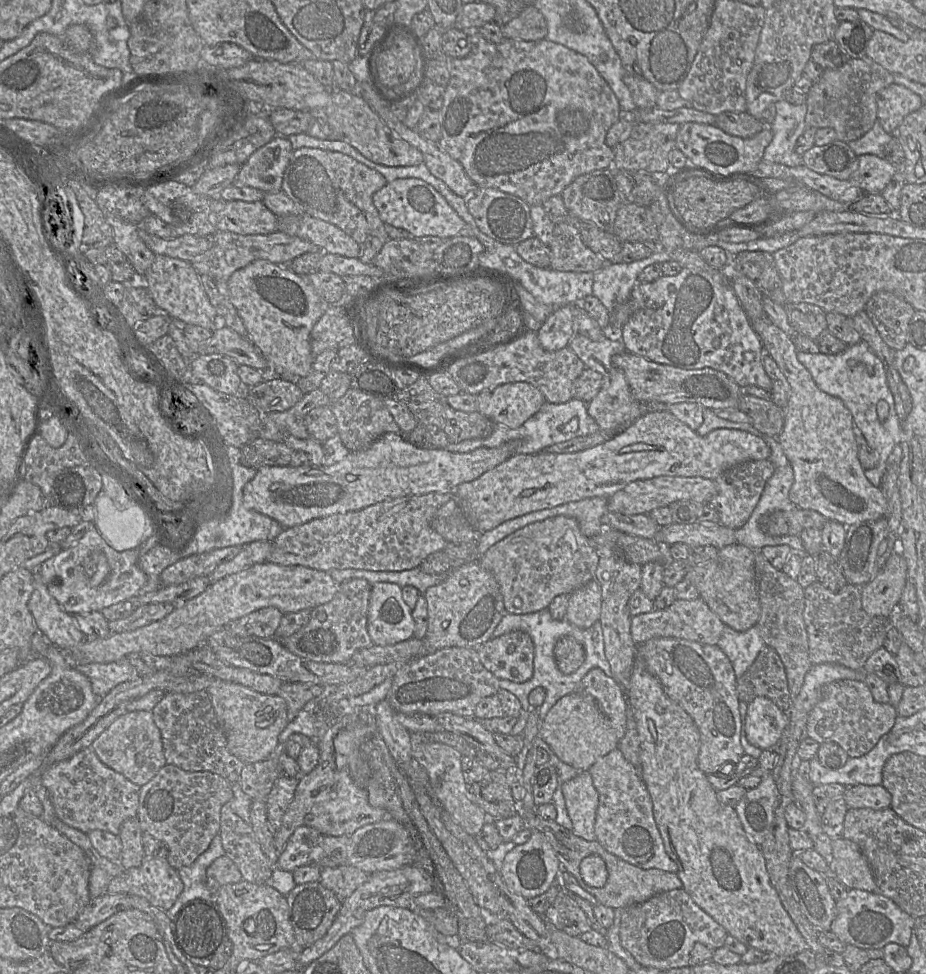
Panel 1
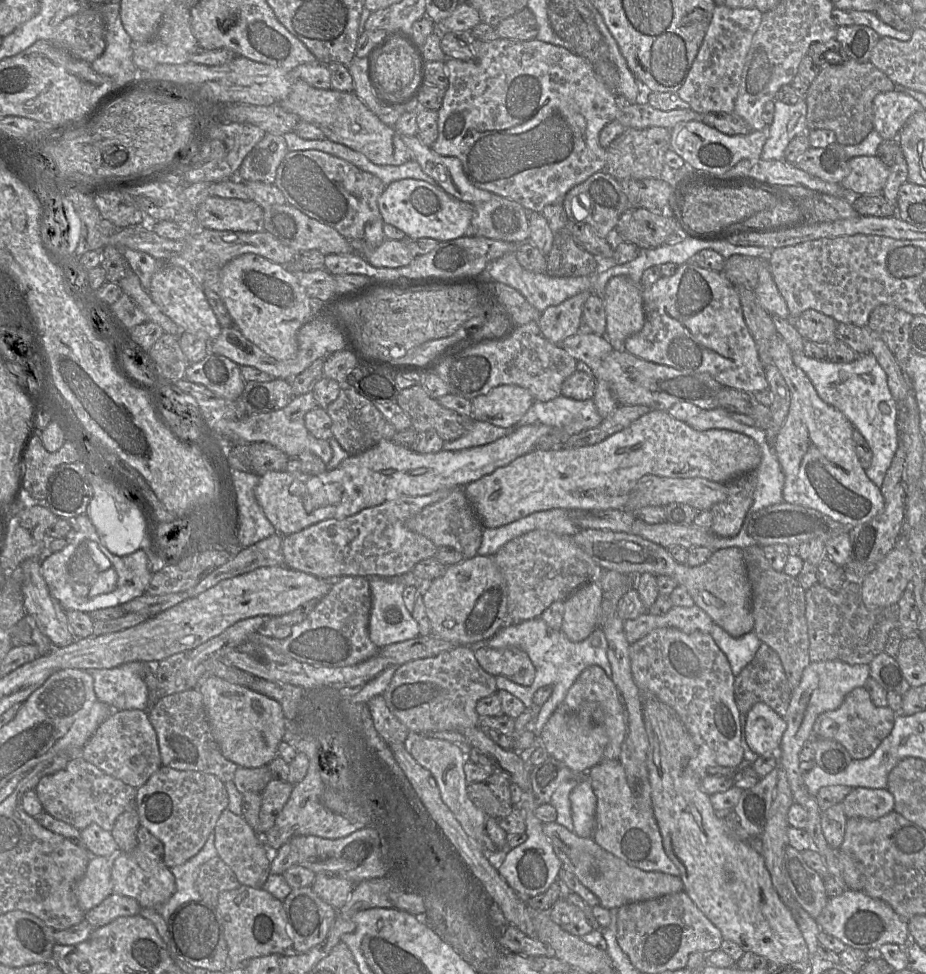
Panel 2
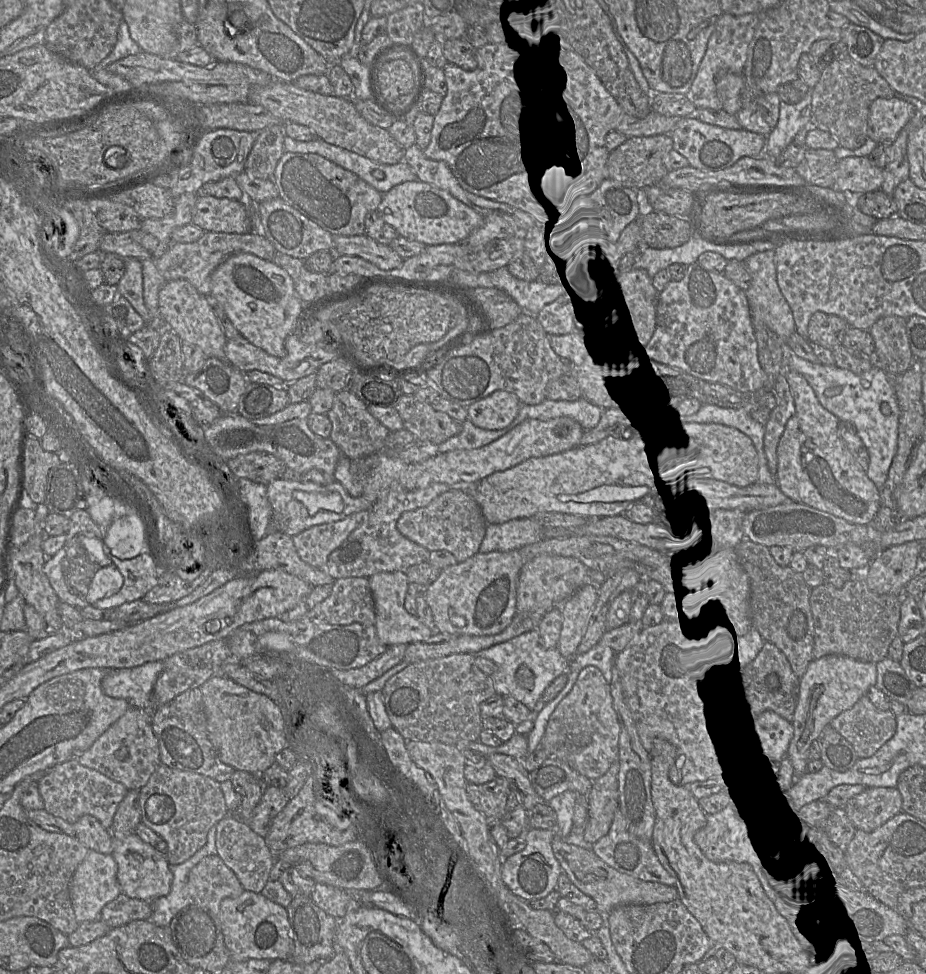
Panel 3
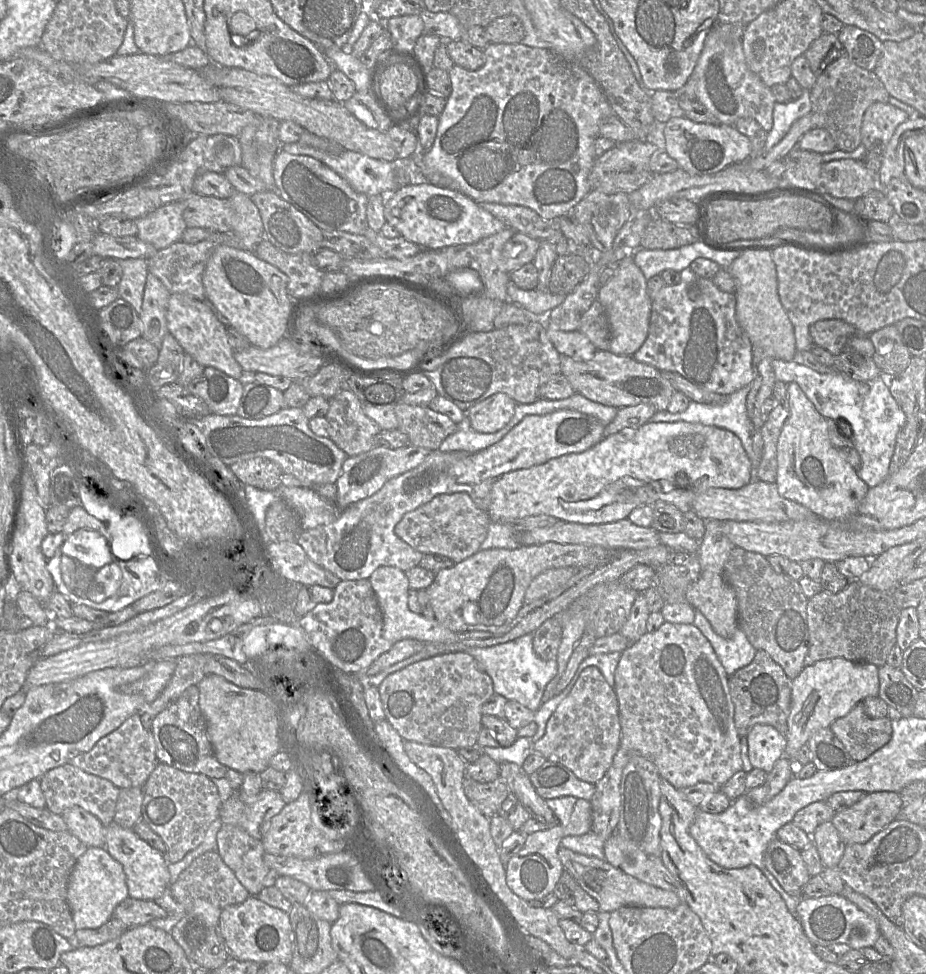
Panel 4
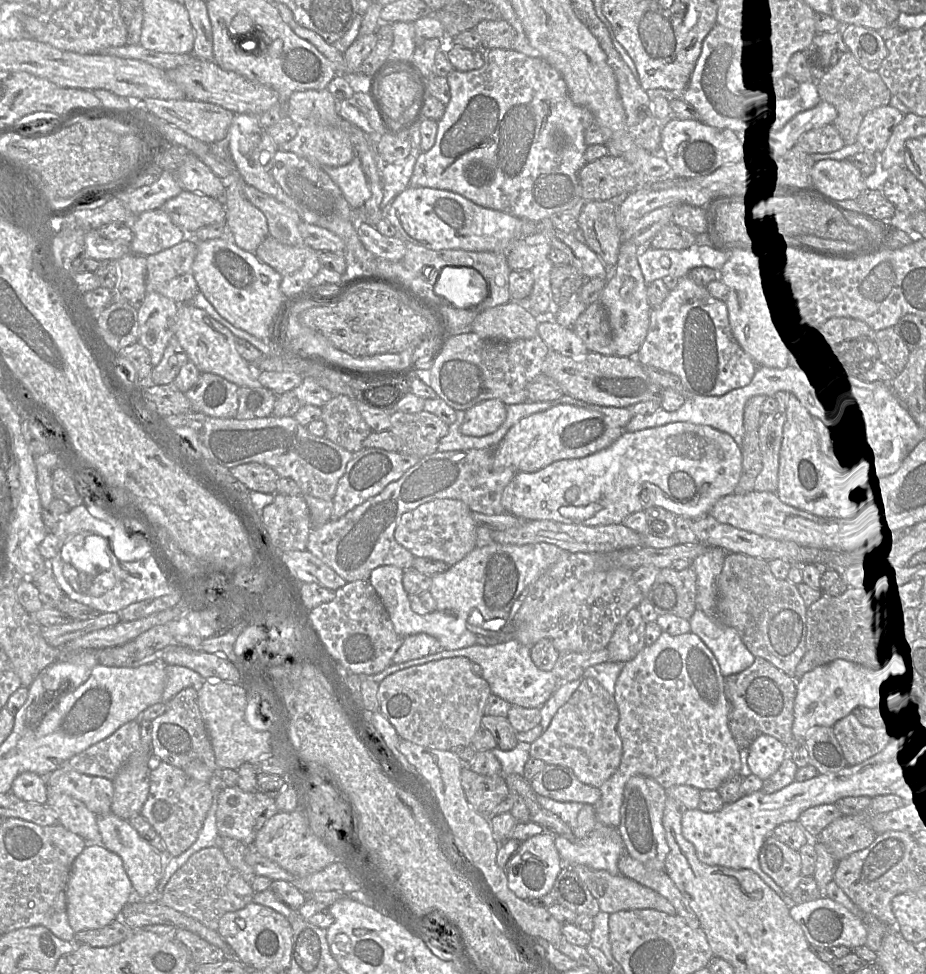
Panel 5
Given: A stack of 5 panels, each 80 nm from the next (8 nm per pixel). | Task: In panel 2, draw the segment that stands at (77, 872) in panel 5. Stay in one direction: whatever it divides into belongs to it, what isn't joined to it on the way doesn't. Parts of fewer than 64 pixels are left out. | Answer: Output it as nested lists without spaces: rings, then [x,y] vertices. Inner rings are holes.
[[[91,856],[84,875],[75,885],[79,907],[87,912],[112,894],[111,859]]]

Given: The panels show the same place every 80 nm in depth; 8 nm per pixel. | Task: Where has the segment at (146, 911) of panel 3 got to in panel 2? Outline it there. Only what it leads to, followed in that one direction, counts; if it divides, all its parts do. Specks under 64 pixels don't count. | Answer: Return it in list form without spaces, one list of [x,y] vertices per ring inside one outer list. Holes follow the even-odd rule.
[[[112,893],[99,905],[85,912],[84,920],[92,927],[98,928],[118,917],[137,915],[140,909],[139,903],[133,898]]]

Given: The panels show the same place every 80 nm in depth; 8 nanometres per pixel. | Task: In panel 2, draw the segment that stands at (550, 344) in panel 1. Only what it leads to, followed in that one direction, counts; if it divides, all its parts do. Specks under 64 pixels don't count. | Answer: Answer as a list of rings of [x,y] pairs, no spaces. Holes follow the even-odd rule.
[[[584,291],[557,306],[547,308],[538,320],[542,335],[560,345],[566,338],[587,328],[583,325],[583,307],[592,291]]]

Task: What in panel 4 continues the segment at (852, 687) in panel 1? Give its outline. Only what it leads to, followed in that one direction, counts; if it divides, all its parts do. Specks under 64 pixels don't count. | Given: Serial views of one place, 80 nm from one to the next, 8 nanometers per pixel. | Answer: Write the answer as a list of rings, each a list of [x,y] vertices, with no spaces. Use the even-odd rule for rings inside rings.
[[[858,703],[847,715],[835,720],[829,727],[844,745],[850,757],[860,762],[870,757],[874,752],[890,742],[893,734],[892,720],[883,718],[870,718],[864,711],[864,703]]]

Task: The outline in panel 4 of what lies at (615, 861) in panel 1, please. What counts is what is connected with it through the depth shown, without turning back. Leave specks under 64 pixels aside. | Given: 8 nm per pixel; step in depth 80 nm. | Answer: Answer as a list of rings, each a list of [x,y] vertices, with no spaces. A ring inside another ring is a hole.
[[[560,846],[558,856],[564,866],[577,883],[592,897],[599,905],[600,911],[612,912],[622,906],[645,906],[676,908],[680,904],[680,898],[674,892],[647,884],[619,868],[611,865],[606,859],[599,859],[574,852]]]

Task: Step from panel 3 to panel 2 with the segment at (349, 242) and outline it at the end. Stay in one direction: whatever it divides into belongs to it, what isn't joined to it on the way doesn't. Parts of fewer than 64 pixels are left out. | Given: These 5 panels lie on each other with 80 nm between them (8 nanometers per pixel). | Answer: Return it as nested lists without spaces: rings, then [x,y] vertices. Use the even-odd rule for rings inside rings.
[[[386,239],[380,246],[368,249],[364,242],[351,242],[353,250],[377,268],[399,268],[409,265],[415,258],[405,240]]]

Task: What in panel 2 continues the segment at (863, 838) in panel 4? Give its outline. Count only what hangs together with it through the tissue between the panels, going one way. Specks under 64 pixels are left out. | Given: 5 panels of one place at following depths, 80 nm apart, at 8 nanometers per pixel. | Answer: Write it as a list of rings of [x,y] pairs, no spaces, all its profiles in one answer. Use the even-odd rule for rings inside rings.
[[[856,787],[843,800],[846,817],[876,820],[894,811],[895,800],[886,789]]]

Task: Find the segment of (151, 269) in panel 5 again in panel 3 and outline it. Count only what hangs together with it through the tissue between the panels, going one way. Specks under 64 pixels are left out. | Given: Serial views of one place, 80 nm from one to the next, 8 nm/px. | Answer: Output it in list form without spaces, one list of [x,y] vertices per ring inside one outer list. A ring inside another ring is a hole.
[[[204,232],[195,242],[172,243],[155,264],[166,281],[184,279],[190,282],[201,294],[210,296],[212,272],[228,257],[237,253],[251,253],[267,261],[272,261],[277,253],[272,243],[262,234]]]

